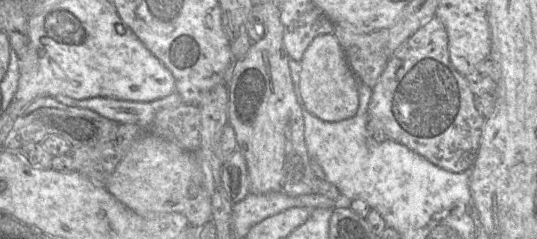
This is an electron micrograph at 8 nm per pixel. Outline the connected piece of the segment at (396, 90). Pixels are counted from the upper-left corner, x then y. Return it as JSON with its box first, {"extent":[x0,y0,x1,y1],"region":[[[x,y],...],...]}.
{"extent":[368,16,485,172],"region":[[[437,16],[429,19],[391,54],[378,82],[372,89],[372,95],[368,106],[368,118],[369,117],[378,118],[383,123],[387,138],[403,144],[407,148],[426,158],[434,165],[450,172],[469,172],[478,153],[485,118],[479,113],[475,106],[475,95],[471,91],[466,77],[461,75],[450,61],[448,34],[444,24]]]}

